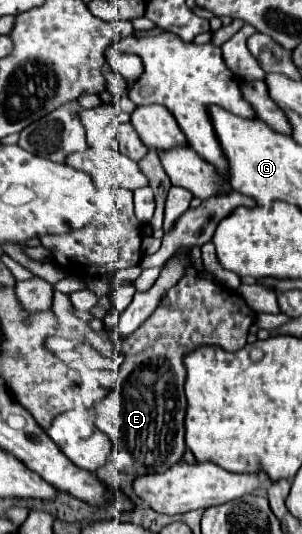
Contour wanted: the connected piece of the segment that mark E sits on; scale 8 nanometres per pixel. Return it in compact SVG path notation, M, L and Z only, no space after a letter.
M191 268L187 276L181 278L161 300L155 312L137 328L131 336L121 342L121 352L125 356L119 368L119 384L109 390L105 398L95 404L95 426L109 436L113 442L113 464L119 472L127 472L131 476L145 474L161 474L169 466L177 464L185 454L185 366L181 362L181 354L201 346L201 344L217 344L229 352L237 352L245 346L245 338L249 326L255 320L255 312L245 304L245 300L231 288L219 286L209 280L197 278L197 272Z

